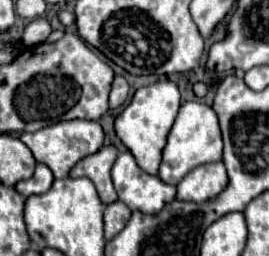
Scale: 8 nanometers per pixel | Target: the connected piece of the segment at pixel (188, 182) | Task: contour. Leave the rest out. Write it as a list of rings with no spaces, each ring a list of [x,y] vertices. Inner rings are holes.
[[[223,162],[201,164],[177,184],[177,198],[185,202],[207,202],[221,194],[229,178]]]

